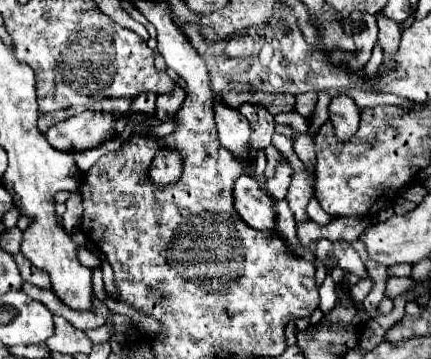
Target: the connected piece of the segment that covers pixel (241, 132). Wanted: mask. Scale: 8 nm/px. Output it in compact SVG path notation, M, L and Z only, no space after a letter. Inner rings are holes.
M215 99L215 123L217 123L217 131L219 131L219 141L223 147L227 147L227 151L231 151L235 155L235 159L239 159L243 165L251 167L255 163L253 147L251 147L251 127L249 121L231 107L225 107L225 103L221 103L221 99Z

